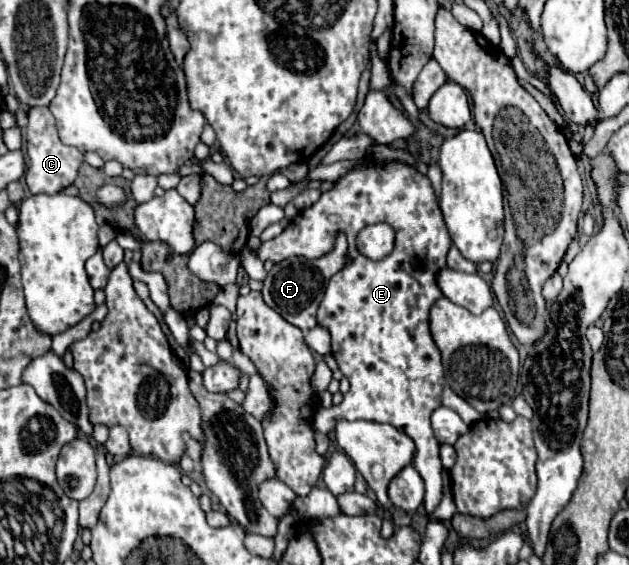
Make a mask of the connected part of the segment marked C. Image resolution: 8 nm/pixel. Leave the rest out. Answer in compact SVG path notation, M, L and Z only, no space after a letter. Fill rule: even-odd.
M31 107L29 109L29 123L27 123L27 187L31 193L47 193L55 195L69 187L75 181L77 169L83 163L83 153L77 147L69 147L61 143L55 127L55 119L49 107Z

